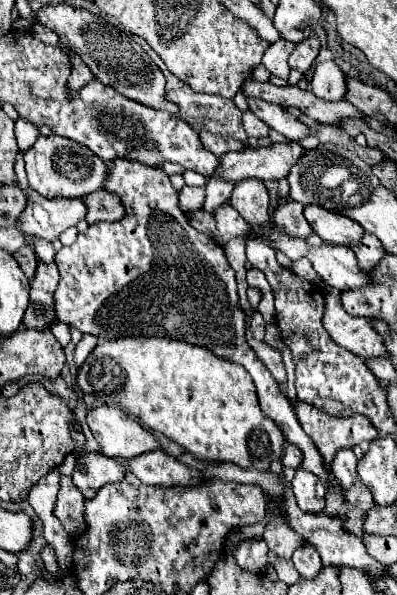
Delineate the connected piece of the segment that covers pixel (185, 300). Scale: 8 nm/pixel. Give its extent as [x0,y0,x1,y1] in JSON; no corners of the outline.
[54,160,336,486]

